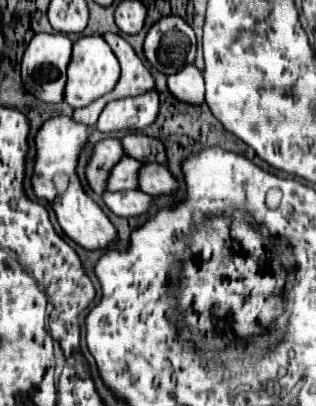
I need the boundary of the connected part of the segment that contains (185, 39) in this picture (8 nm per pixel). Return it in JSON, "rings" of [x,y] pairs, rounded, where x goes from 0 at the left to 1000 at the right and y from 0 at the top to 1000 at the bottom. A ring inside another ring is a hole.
{"rings":[[[522,39],[497,49],[472,69],[453,108],[453,133],[465,153],[522,187],[560,182],[560,172],[611,153],[617,123],[617,79],[566,39]]]}

